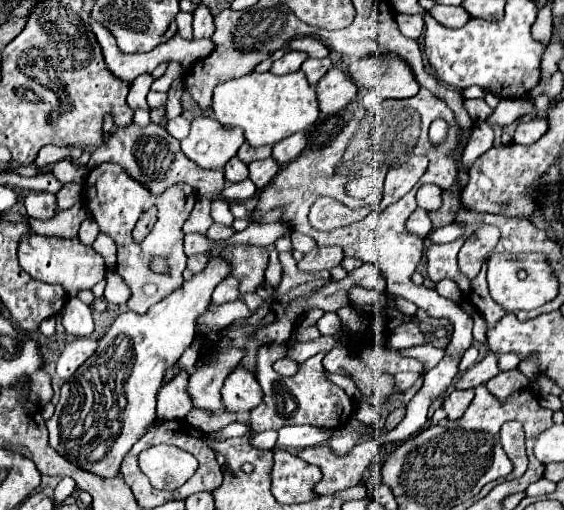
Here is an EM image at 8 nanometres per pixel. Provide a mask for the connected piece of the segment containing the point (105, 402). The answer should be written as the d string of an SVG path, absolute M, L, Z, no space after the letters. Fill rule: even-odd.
M216 255L214 259L208 261L206 269L200 275L194 275L190 281L184 281L180 291L174 291L164 301L156 303L148 313L138 315L138 313L126 311L112 323L112 327L106 331L106 335L98 343L96 353L76 369L70 381L62 385L56 411L46 421L48 433L50 433L50 445L62 457L66 457L70 463L82 469L88 469L88 473L94 473L102 479L118 477L124 455L156 421L156 393L162 387L166 369L170 369L186 351L186 347L192 343L196 335L196 329L194 329L196 317L206 309L214 287L228 273L230 273L228 263L220 255Z

